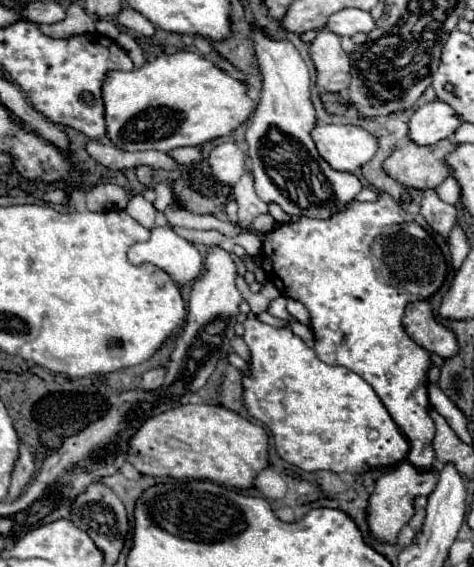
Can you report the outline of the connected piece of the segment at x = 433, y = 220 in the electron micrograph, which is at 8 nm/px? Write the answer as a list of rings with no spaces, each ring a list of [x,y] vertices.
[[[425,190],[423,200],[421,200],[421,214],[427,220],[427,224],[439,232],[441,236],[449,236],[451,228],[457,222],[457,208],[443,202],[435,190]]]

